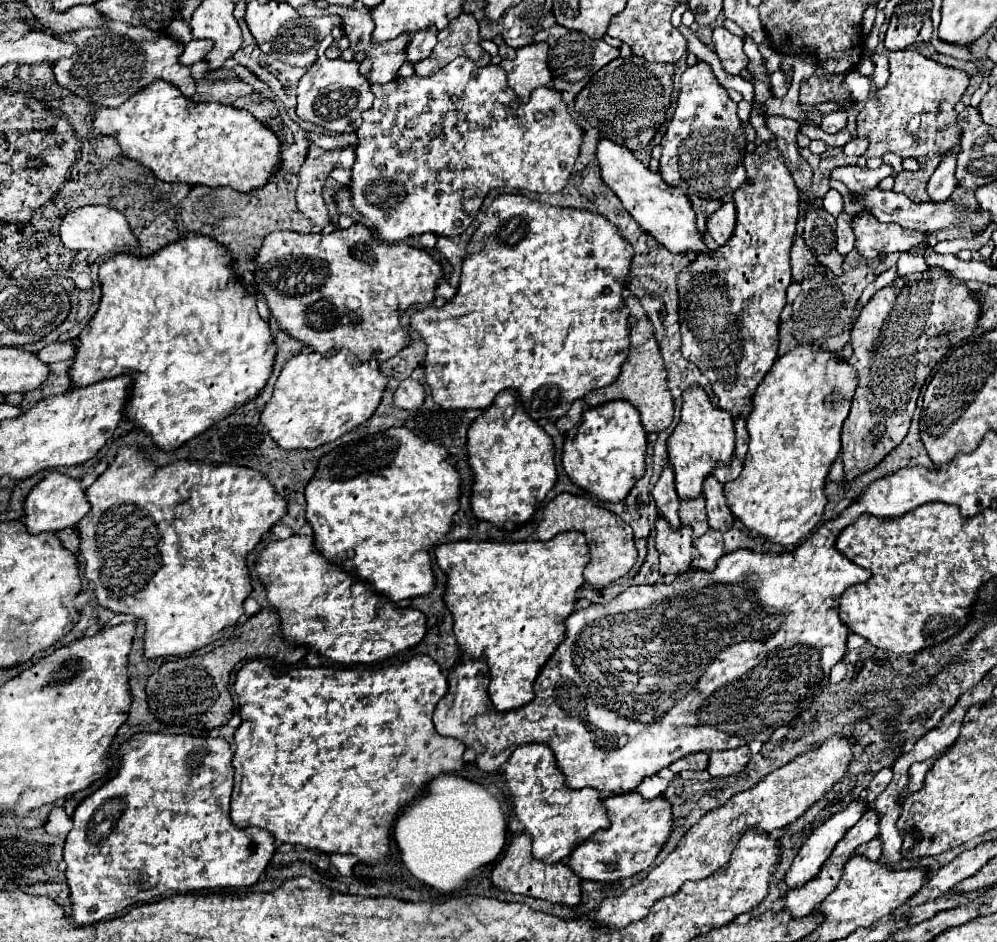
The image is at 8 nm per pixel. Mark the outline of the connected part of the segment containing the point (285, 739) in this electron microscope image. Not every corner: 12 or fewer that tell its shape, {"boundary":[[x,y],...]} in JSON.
{"boundary":[[251,660],[233,824],[383,860],[447,676]]}

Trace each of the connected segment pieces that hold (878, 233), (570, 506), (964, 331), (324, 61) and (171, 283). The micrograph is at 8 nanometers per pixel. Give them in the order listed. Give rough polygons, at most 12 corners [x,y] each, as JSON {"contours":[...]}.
{"contours":[[[869,212],[853,220],[855,248],[867,258],[897,252],[891,224]],[[587,496],[545,506],[539,540],[587,536],[587,584],[609,586],[637,562],[633,528]],[[941,268],[853,324],[847,482],[903,442],[927,376],[977,328]],[[319,56],[297,86],[297,116],[355,132],[371,82],[355,60]],[[197,234],[101,264],[71,382],[121,374],[171,452],[251,402],[277,350]]]}

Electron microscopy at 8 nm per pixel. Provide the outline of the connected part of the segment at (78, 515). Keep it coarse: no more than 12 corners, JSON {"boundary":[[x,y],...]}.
{"boundary":[[53,470],[25,500],[31,534],[75,526],[91,504]]}

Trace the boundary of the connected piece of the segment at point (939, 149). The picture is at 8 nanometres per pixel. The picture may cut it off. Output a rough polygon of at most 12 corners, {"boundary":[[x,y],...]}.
{"boundary":[[891,52],[887,86],[857,116],[867,158],[915,158],[893,190],[931,200],[929,176],[959,142],[969,76]]}

